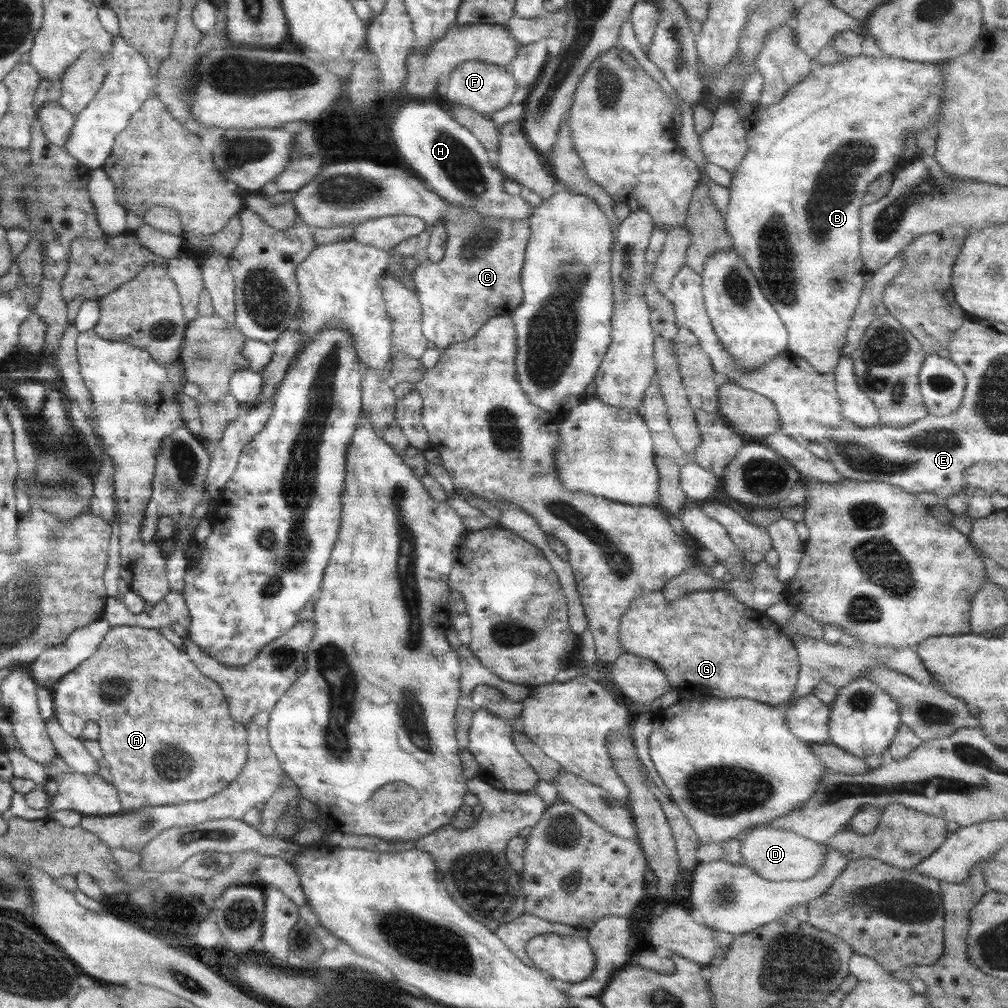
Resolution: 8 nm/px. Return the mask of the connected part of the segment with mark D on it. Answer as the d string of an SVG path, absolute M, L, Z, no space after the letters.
M768 825L746 829L738 836L740 852L745 866L762 878L771 881L803 881L812 878L825 861L826 845L814 842L789 830L775 829Z

